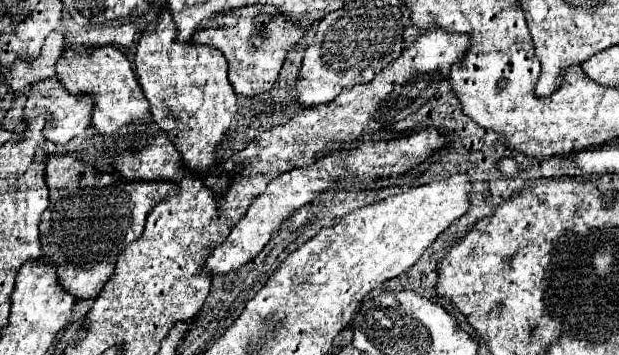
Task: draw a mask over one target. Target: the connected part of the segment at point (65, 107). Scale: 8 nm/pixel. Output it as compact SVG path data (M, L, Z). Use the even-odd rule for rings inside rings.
M46 79L46 81L40 81L36 85L32 85L30 89L30 95L28 95L28 101L26 101L26 107L24 107L24 121L28 119L34 119L38 115L44 115L46 117L46 125L42 129L44 137L52 143L58 143L58 145L66 145L72 137L80 135L88 125L90 125L90 97L74 97L70 95L62 83L58 79Z

